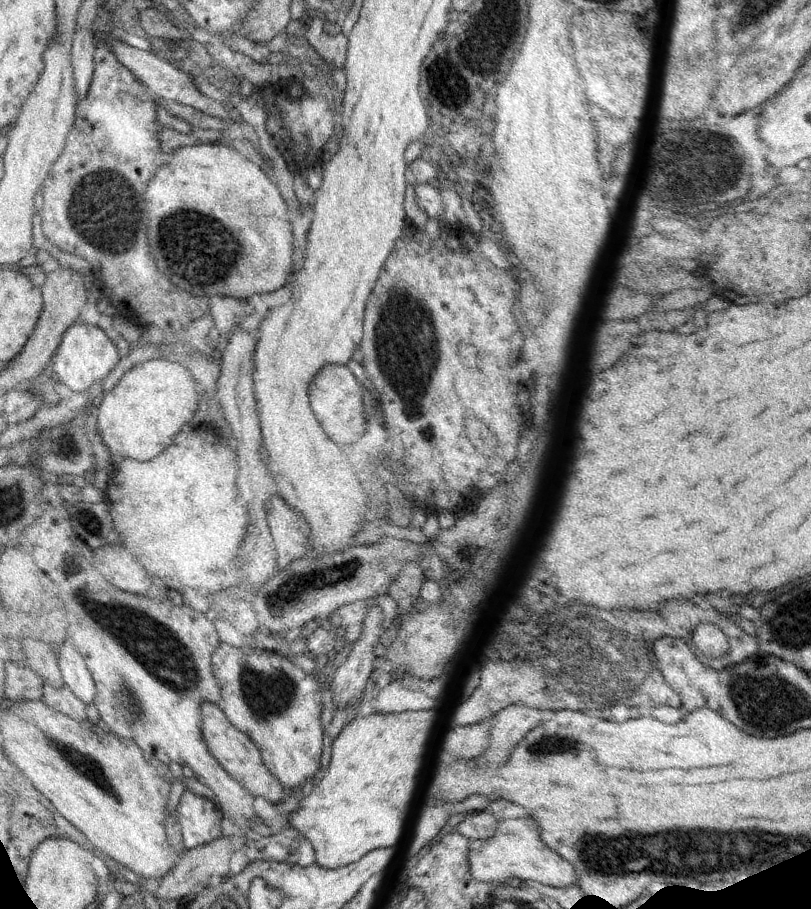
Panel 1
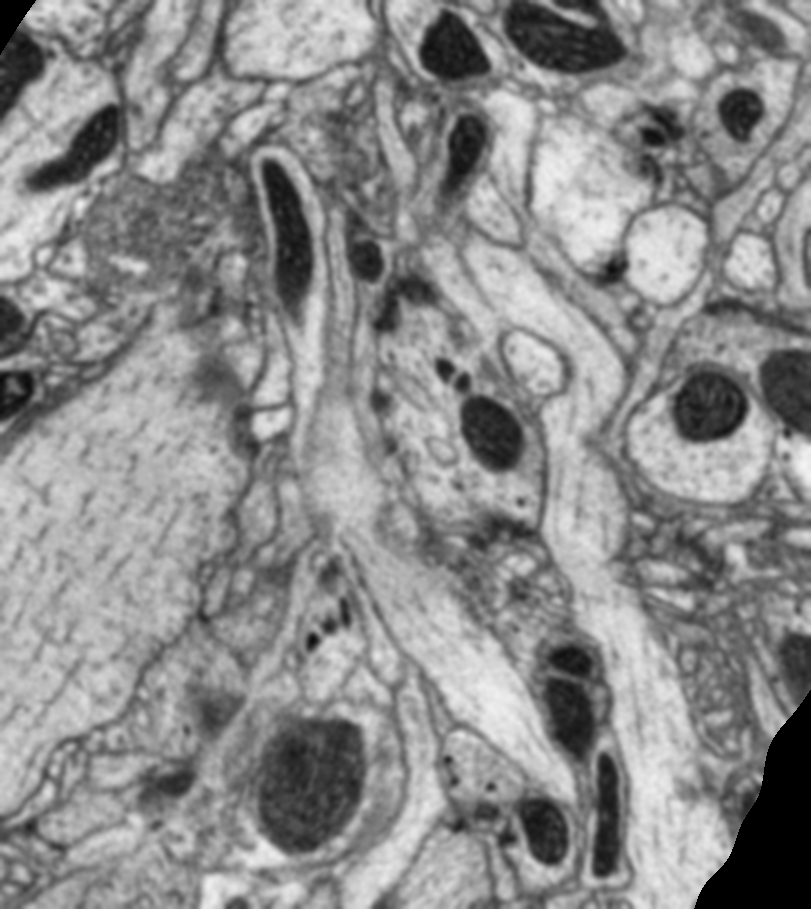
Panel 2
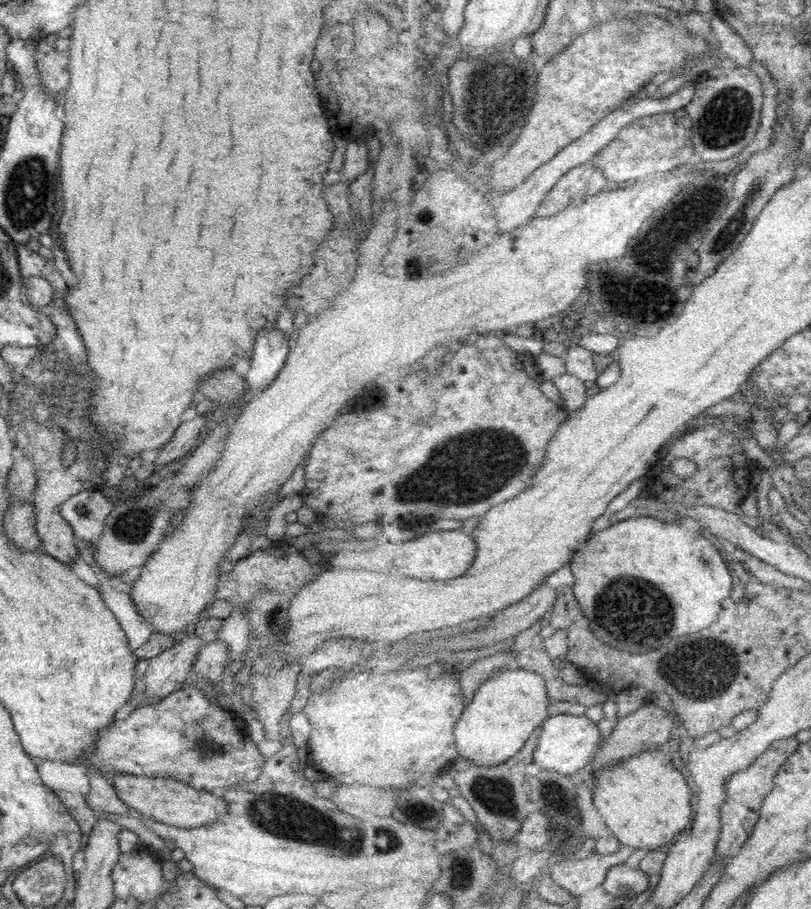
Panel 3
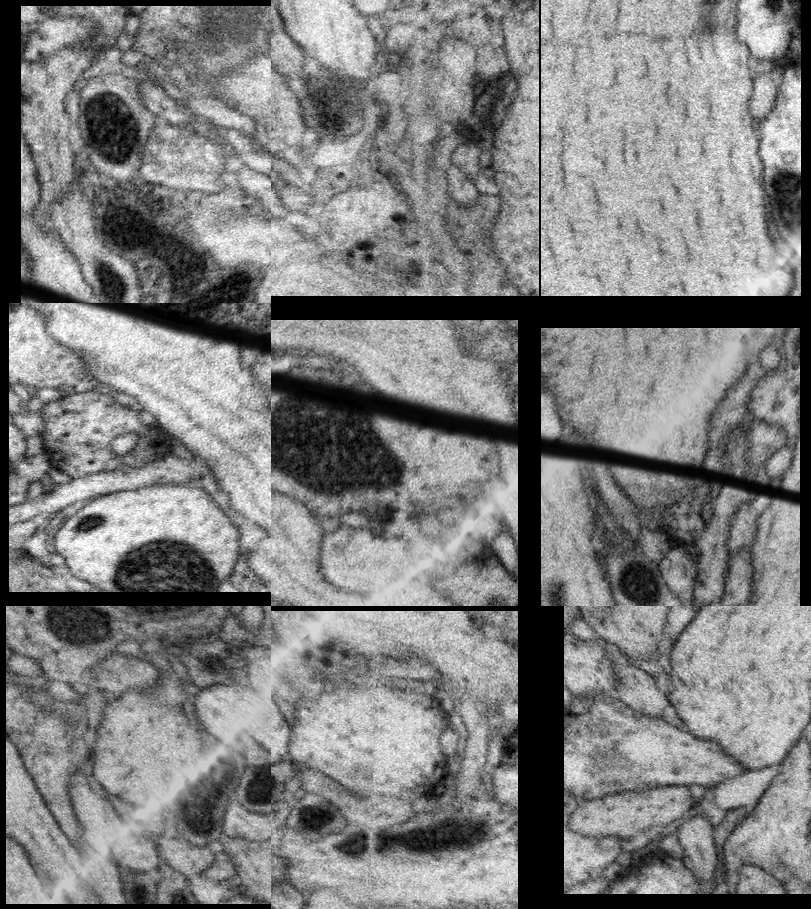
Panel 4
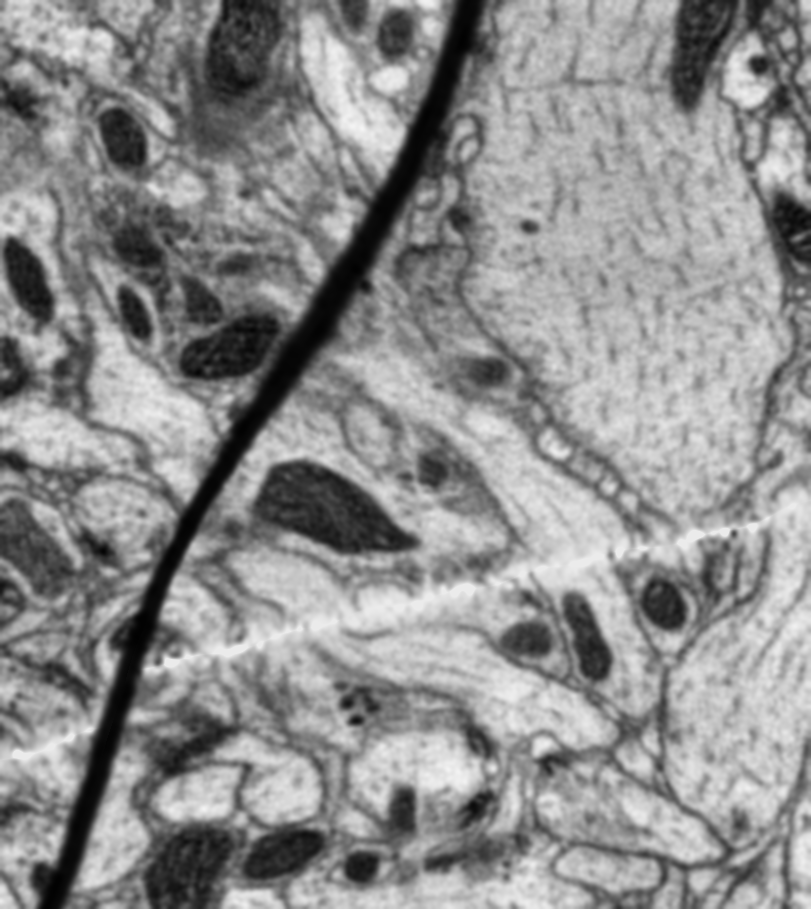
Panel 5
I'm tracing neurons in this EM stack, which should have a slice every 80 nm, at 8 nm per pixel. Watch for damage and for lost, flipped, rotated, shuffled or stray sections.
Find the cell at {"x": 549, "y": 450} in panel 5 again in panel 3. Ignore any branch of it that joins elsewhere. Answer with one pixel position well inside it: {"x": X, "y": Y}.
{"x": 270, "y": 351}

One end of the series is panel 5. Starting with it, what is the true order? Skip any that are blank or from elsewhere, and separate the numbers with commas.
5, 4, 3, 1, 2

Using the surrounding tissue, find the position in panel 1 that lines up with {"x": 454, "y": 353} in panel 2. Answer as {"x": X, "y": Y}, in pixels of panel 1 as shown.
{"x": 409, "y": 444}

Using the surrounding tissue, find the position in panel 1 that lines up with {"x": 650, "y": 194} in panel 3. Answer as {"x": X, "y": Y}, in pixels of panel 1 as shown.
{"x": 548, "y": 53}

